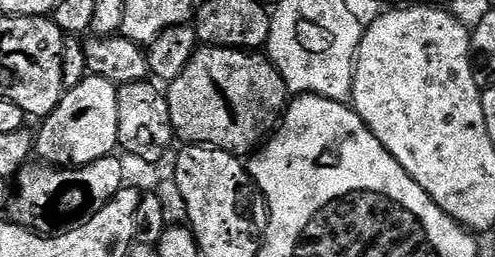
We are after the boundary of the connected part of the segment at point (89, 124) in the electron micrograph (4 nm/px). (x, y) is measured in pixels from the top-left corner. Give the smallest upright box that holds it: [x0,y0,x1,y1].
[34,74,119,168]

